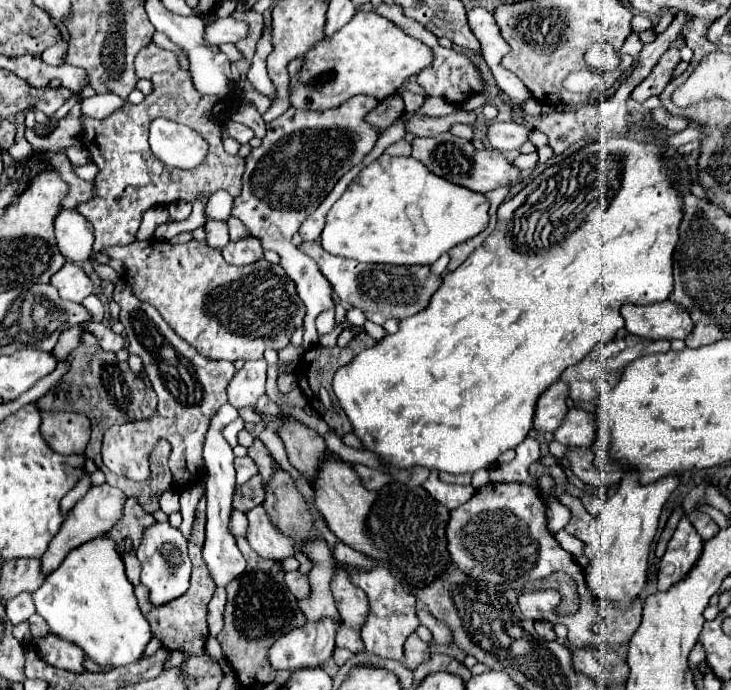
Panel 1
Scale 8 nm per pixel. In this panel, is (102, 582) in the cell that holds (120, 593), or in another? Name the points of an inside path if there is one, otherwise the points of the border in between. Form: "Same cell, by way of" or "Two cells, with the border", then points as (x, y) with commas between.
Same cell, by way of (112, 583)

